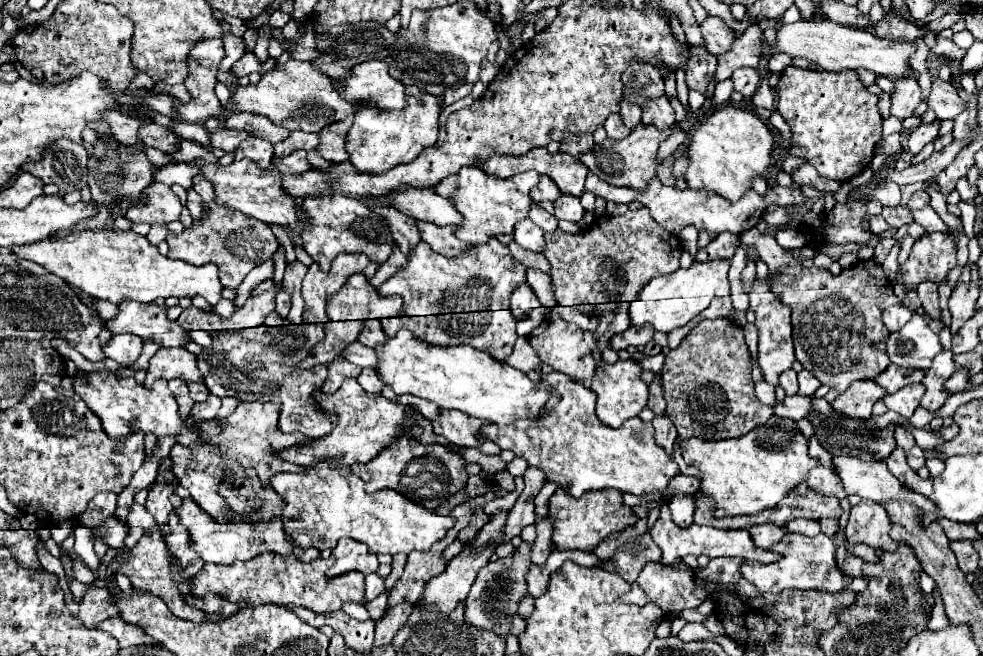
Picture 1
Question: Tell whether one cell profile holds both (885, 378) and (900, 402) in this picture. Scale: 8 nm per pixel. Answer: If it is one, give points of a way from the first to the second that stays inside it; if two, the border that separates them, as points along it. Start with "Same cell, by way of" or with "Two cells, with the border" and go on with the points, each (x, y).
Two cells, with the border (887, 394), (896, 393), (896, 391), (899, 391), (900, 389), (902, 389), (902, 387), (905, 387), (906, 385), (922, 382)

